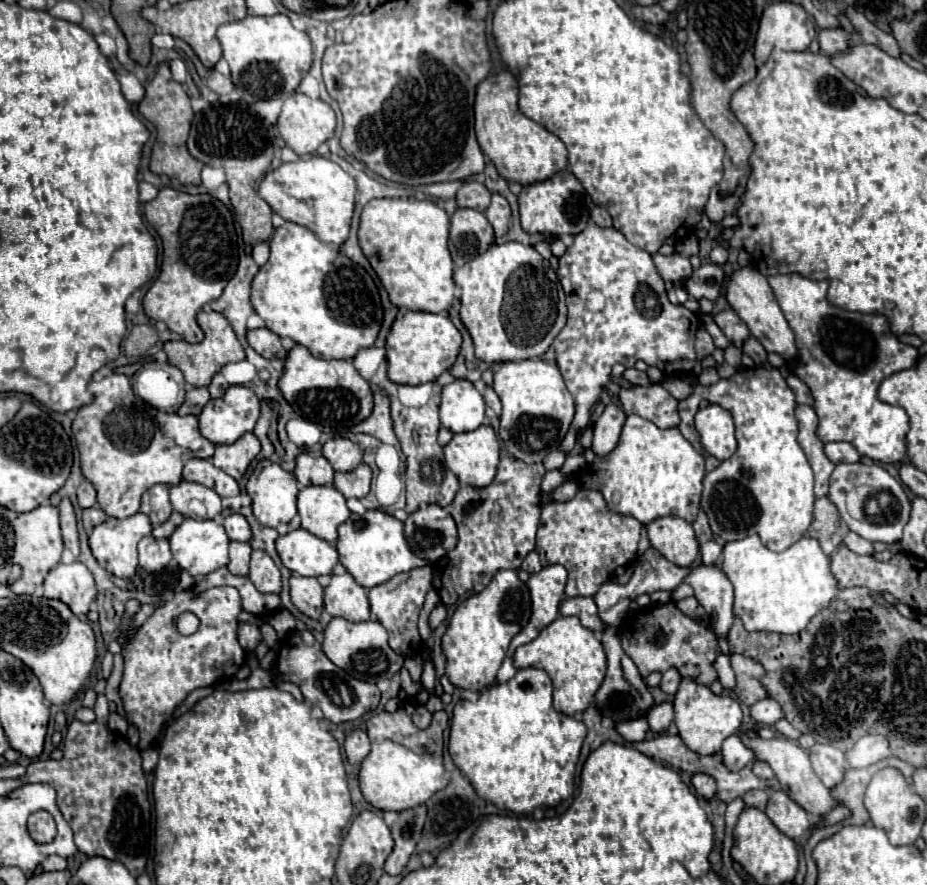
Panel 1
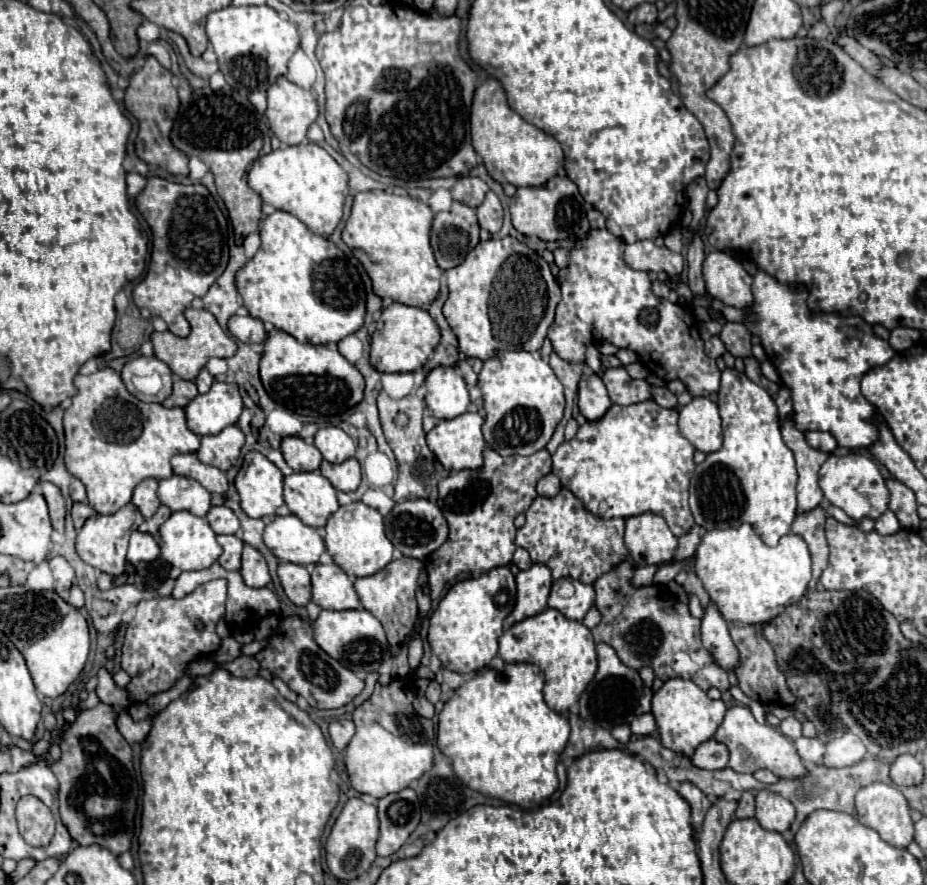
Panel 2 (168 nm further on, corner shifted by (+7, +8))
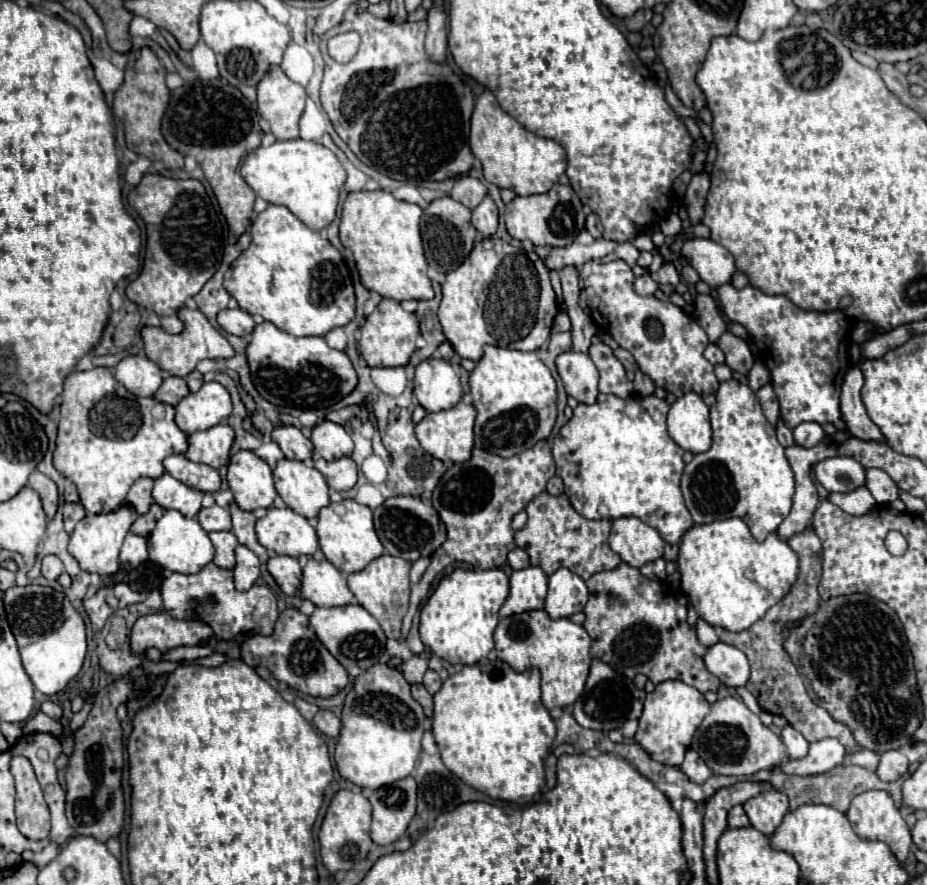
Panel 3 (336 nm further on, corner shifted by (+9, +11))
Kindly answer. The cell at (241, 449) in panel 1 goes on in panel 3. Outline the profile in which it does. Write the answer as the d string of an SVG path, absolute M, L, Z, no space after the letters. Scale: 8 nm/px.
M216 425L206 431L196 431L188 437L188 451L184 453L190 461L206 463L214 469L228 465L230 447L234 443L234 431L228 425Z

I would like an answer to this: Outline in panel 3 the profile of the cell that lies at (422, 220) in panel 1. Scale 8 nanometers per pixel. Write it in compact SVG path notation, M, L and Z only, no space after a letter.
M354 191L354 193L348 193L344 207L342 207L340 241L346 249L352 251L360 279L362 279L362 285L368 291L376 291L382 297L388 297L394 301L404 301L404 299L420 301L420 299L432 299L434 297L432 283L426 275L428 261L424 259L424 247L422 247L422 237L420 237L420 217L422 217L422 207L394 199L386 191Z

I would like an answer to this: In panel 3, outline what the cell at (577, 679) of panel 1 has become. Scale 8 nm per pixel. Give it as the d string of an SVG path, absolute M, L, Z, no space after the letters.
M526 611L500 619L496 631L496 653L498 659L506 661L516 671L528 667L538 667L542 673L542 703L552 709L554 705L566 707L572 705L584 691L584 683L590 669L590 635L582 625L572 623L570 619L552 621L546 611Z

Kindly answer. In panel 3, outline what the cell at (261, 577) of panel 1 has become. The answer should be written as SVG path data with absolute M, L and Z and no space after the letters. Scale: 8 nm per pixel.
M238 545L236 547L236 567L234 567L234 583L238 591L248 591L256 579L260 577L260 561L256 553L252 553L248 547Z

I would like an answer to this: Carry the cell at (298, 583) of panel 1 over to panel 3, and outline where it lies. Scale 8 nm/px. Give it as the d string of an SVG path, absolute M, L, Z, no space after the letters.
M276 555L268 561L268 571L274 577L274 581L280 585L280 589L294 597L300 591L302 585L302 567L296 557L288 555Z

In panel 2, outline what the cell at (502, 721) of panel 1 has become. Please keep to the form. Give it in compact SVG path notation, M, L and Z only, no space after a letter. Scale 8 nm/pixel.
M506 664L502 672L486 670L472 680L460 684L438 716L436 744L452 760L454 774L472 790L484 796L516 804L520 808L536 808L558 788L556 762L568 742L570 724L564 716L550 710L542 696L544 674L534 664Z

